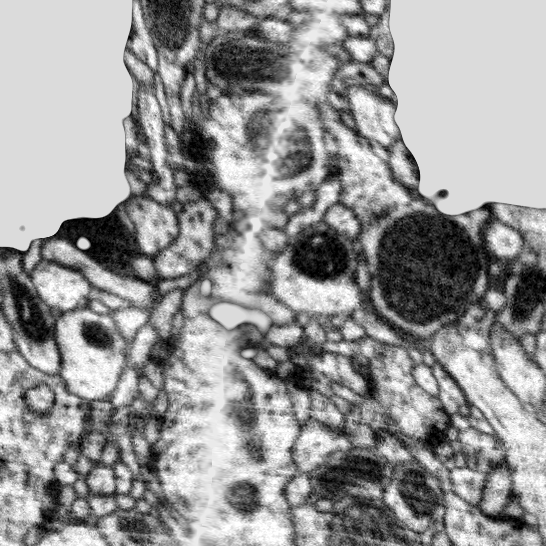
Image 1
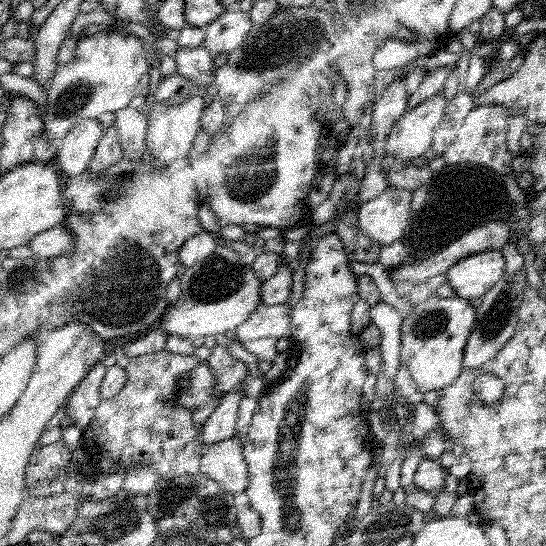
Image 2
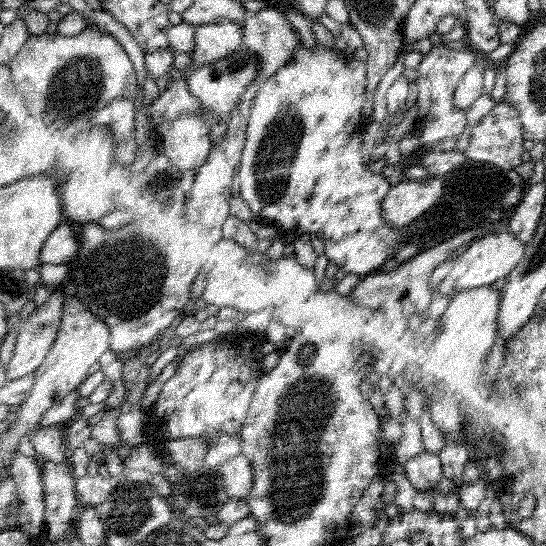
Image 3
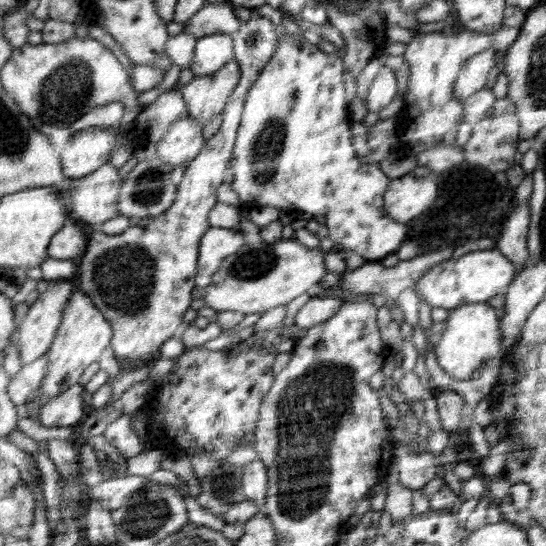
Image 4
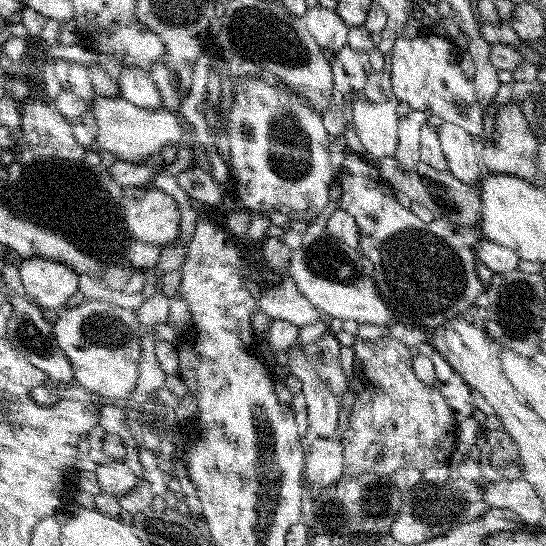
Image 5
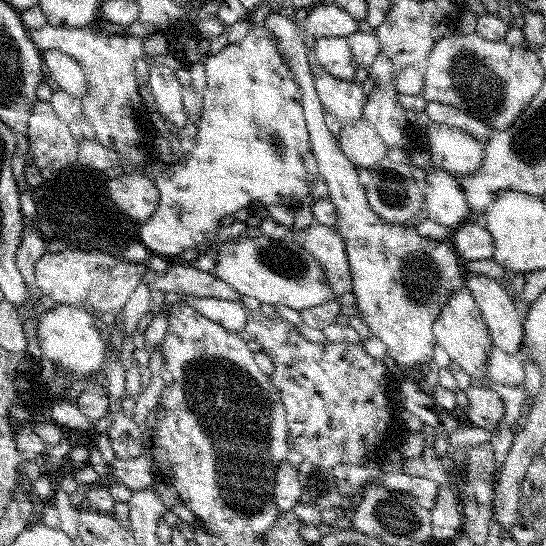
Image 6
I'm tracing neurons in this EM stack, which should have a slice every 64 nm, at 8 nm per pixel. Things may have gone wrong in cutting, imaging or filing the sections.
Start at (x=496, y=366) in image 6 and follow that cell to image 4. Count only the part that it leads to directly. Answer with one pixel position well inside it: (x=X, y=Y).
(x=27, y=381)

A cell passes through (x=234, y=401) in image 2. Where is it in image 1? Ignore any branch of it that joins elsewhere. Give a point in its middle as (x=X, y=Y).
(x=325, y=411)

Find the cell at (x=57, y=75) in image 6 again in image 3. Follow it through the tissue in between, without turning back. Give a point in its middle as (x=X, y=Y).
(x=470, y=88)

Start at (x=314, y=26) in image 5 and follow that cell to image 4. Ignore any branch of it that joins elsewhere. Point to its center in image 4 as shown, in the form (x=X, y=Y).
(x=212, y=52)

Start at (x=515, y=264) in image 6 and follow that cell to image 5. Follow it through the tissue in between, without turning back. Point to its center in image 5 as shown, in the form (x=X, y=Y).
(x=515, y=214)

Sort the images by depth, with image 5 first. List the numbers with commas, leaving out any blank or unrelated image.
5, 2, 1, 3, 4, 6

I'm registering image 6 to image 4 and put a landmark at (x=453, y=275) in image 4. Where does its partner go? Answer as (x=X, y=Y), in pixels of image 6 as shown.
(x=92, y=275)

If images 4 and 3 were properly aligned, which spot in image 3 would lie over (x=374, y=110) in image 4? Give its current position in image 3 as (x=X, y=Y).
(x=386, y=116)

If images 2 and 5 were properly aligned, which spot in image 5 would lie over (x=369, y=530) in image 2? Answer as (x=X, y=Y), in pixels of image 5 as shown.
(x=189, y=545)

